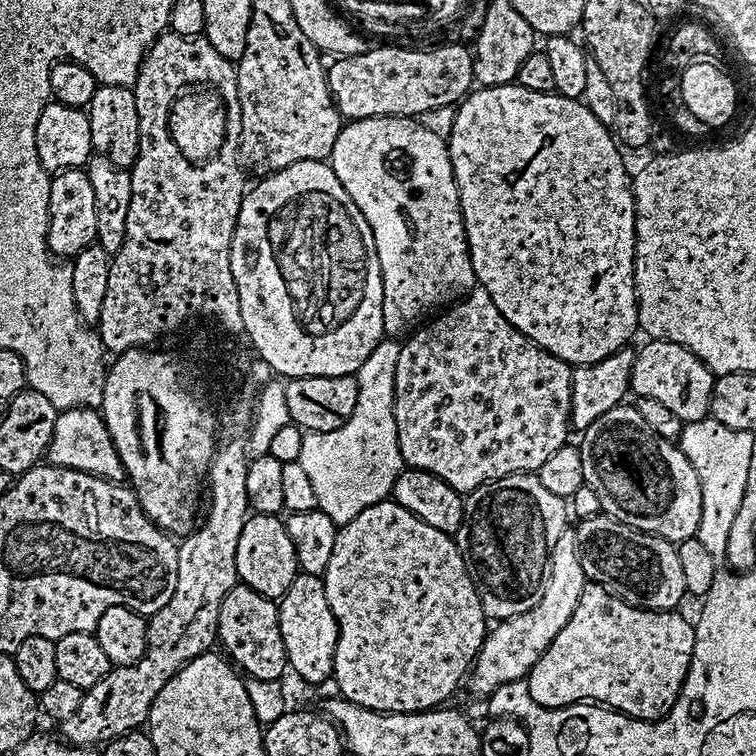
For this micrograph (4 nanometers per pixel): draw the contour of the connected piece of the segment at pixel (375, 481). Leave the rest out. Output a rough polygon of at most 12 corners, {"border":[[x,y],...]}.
{"border":[[401,341],[354,374],[342,427],[307,431],[298,460],[337,526],[404,471],[394,418]]}

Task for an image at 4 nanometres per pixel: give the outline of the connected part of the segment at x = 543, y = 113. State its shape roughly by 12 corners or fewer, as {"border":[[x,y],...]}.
{"border":[[580,100],[446,137],[477,285],[573,366],[637,335],[636,196]]}

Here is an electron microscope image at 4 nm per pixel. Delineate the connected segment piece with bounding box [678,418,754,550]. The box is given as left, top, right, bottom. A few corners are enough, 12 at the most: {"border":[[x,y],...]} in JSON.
{"border":[[705,418],[678,447],[700,479],[698,539],[723,545],[746,490],[753,433]]}

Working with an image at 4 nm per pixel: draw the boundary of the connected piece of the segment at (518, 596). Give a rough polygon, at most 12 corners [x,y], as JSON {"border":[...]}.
{"border":[[515,472],[467,493],[454,539],[485,617],[530,610],[565,497]]}

